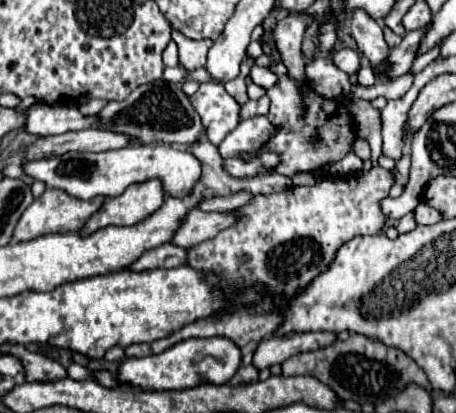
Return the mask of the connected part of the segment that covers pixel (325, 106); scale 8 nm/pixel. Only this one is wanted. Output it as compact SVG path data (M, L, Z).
M279 75L277 83L267 89L267 95L271 99L269 119L277 131L265 147L279 155L279 163L271 169L271 173L293 177L303 171L317 171L321 165L335 163L351 151L357 133L353 131L355 123L349 115L345 99L327 99L309 83L299 85L287 75Z

